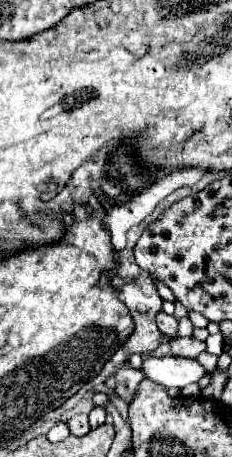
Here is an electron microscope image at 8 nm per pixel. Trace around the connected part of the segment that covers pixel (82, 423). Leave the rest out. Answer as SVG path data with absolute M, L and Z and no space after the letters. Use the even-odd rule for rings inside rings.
M74 415L70 421L68 421L68 429L72 435L76 437L82 437L90 431L90 425L88 425L88 415Z

